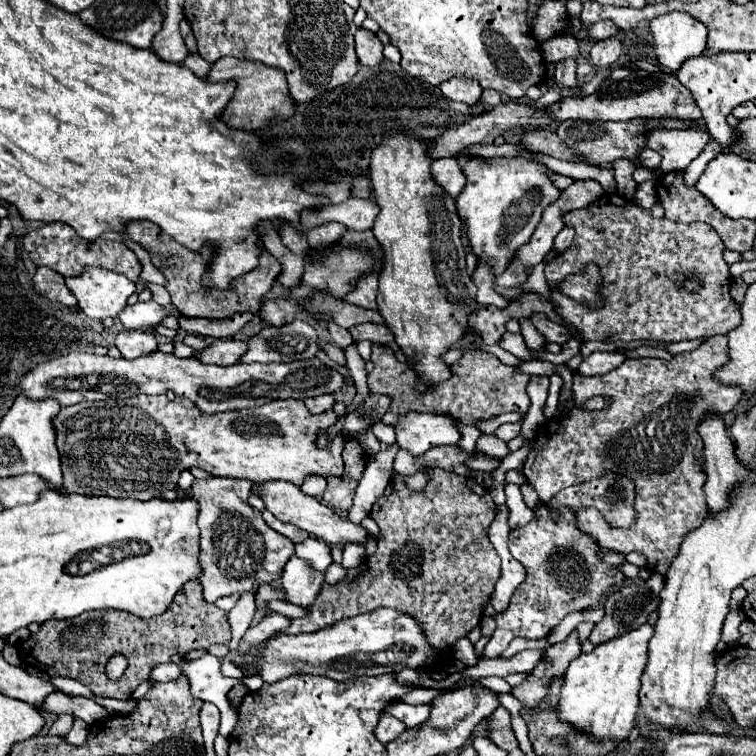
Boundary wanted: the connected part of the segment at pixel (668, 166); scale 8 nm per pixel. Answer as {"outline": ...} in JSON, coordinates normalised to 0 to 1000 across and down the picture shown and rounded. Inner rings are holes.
{"outline":[[[864,171],[853,181],[853,194],[874,205],[877,229],[906,224],[935,192],[938,176],[933,173],[874,173]]]}

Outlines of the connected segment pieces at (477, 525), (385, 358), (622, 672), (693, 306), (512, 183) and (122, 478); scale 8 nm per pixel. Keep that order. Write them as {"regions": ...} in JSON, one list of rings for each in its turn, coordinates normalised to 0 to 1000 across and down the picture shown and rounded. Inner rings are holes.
{"regions":[[[[570,620],[570,636],[565,647],[554,652],[541,649],[533,634],[536,628],[522,626],[515,644],[509,647],[509,655],[499,663],[499,668],[493,668],[491,684],[504,700],[496,734],[483,739],[472,753],[462,753],[448,774],[430,771],[419,798],[409,803],[409,813],[401,819],[388,819],[385,829],[377,832],[380,837],[414,837],[475,811],[517,803],[546,816],[573,858],[597,861],[607,845],[618,843],[618,837],[634,827],[639,798],[647,795],[655,771],[663,763],[663,739],[644,710],[644,697],[649,694],[657,676],[647,647],[586,620]]],[[[493,454],[491,478],[496,483],[496,491],[491,491],[491,496],[485,499],[488,517],[517,525],[517,536],[504,554],[509,562],[517,565],[520,557],[525,557],[533,546],[541,544],[589,546],[602,554],[610,554],[615,562],[631,562],[634,557],[652,554],[671,544],[694,546],[702,536],[702,528],[697,522],[697,509],[702,504],[702,496],[692,493],[684,485],[679,488],[676,483],[665,483],[652,467],[642,467],[631,462],[615,464],[604,480],[594,483],[597,499],[586,507],[565,507],[562,520],[554,520],[549,512],[560,507],[557,496],[552,496],[552,491],[541,488],[536,480],[528,480],[517,459],[509,459],[507,454]]],[[[853,824],[845,832],[832,835],[806,851],[795,851],[782,864],[769,864],[761,874],[755,874],[734,935],[739,954],[755,959],[766,970],[776,970],[787,980],[808,978],[821,985],[832,975],[845,940],[843,917],[856,877],[858,845],[861,827]]],[[[800,255],[782,271],[747,282],[745,295],[761,303],[761,316],[747,337],[721,351],[721,369],[737,417],[761,433],[769,451],[798,451],[800,446],[811,446],[813,451],[938,448],[948,440],[964,440],[980,430],[978,401],[972,401],[964,390],[964,351],[954,340],[959,324],[940,298],[927,292],[893,295],[880,287],[866,290],[861,279],[843,274],[837,266],[829,266],[816,255]],[[779,348],[787,348],[795,364],[792,390],[798,406],[792,409],[779,409],[774,401],[766,401],[739,385],[739,377],[747,366],[771,361]]],[[[689,208],[623,210],[612,216],[612,229],[618,245],[604,261],[604,284],[618,306],[620,329],[636,348],[644,348],[657,366],[668,361],[681,332],[700,321],[718,274],[726,271],[726,266],[734,266],[742,253],[724,237],[721,218]]],[[[179,522],[179,525],[171,525],[165,530],[155,528],[155,530],[134,530],[134,533],[120,533],[120,530],[107,530],[102,536],[94,536],[94,538],[83,538],[75,552],[70,554],[70,562],[73,562],[73,573],[75,573],[75,594],[81,599],[81,618],[83,618],[83,644],[91,649],[91,652],[139,652],[144,657],[176,657],[176,660],[187,660],[187,663],[194,663],[194,660],[205,660],[205,657],[213,657],[216,649],[221,647],[231,647],[234,644],[234,636],[237,636],[237,626],[242,620],[250,620],[250,618],[266,618],[269,623],[279,626],[279,628],[287,628],[287,631],[321,631],[321,634],[332,634],[335,639],[353,639],[353,636],[385,636],[390,642],[398,642],[403,628],[409,626],[419,626],[419,628],[427,628],[427,631],[435,631],[435,628],[451,628],[454,626],[454,586],[456,586],[456,575],[446,575],[440,578],[438,589],[433,594],[422,594],[417,589],[417,578],[422,570],[430,570],[433,565],[438,565],[440,560],[446,557],[446,546],[443,544],[430,544],[425,549],[414,549],[409,546],[409,541],[403,538],[403,533],[398,528],[364,528],[364,530],[356,530],[353,536],[345,536],[345,538],[337,538],[337,541],[316,541],[316,544],[298,544],[298,546],[282,546],[282,549],[271,549],[266,546],[250,528],[245,525],[231,525],[231,530],[221,528],[221,522]]]]}

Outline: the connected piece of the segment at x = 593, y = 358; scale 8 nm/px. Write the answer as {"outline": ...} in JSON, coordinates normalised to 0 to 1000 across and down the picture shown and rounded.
{"outline":[[[790,464],[769,480],[766,493],[769,496],[800,496],[811,491],[813,485],[819,485],[824,478],[827,478],[827,470],[819,464]]]}

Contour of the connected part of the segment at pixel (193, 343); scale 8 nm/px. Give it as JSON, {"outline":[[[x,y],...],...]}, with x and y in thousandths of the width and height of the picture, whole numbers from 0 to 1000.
{"outline":[[[247,440],[247,443],[242,446],[242,454],[245,454],[245,456],[250,456],[250,459],[255,459],[255,462],[258,462],[258,467],[263,467],[263,464],[274,456],[274,448],[271,448],[271,446],[266,446],[266,443]]]}

